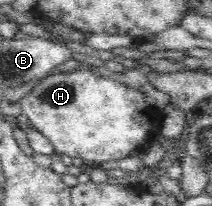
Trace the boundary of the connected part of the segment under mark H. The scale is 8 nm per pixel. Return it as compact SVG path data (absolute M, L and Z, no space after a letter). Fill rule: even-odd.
M88 68L75 70L69 74L53 74L41 80L41 84L29 90L29 96L23 96L18 104L27 117L28 124L39 131L54 146L56 154L67 154L71 159L81 158L95 165L109 160L119 160L148 145L149 136L153 133L151 118L146 116L148 104L134 87L96 74L96 70Z

